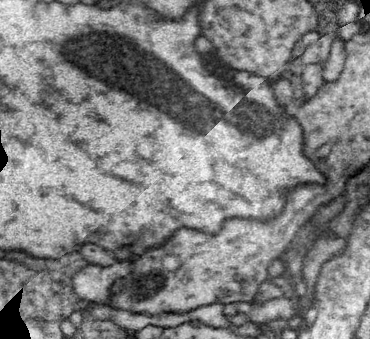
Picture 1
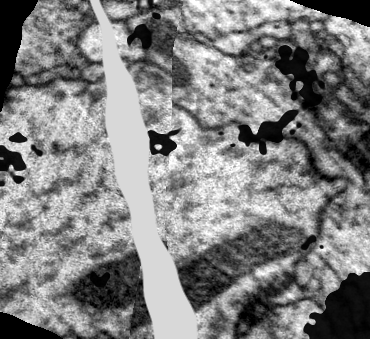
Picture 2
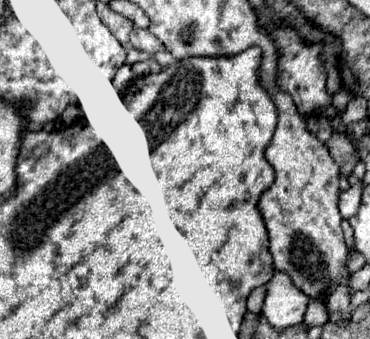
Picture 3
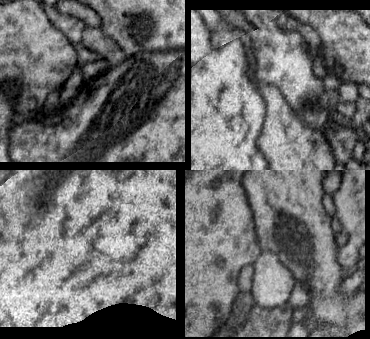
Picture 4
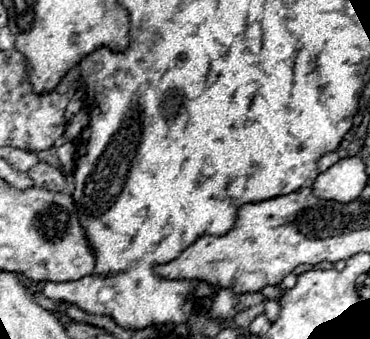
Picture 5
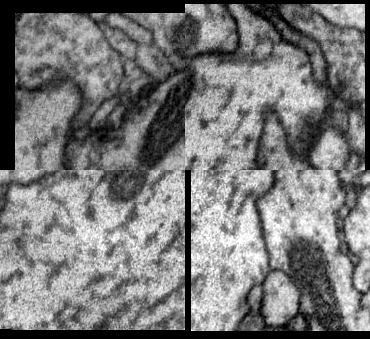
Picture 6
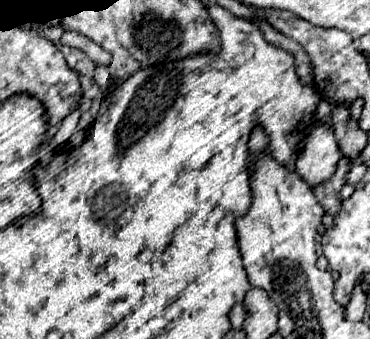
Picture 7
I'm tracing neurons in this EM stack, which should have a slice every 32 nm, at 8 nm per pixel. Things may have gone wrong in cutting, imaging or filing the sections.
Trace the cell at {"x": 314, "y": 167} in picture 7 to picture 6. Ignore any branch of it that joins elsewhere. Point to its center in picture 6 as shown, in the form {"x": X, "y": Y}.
{"x": 329, "y": 156}

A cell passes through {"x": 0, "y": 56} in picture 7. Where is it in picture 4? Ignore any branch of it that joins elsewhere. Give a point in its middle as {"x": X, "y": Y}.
{"x": 14, "y": 41}

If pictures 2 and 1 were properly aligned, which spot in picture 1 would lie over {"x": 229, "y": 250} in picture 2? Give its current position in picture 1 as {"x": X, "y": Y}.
{"x": 196, "y": 123}

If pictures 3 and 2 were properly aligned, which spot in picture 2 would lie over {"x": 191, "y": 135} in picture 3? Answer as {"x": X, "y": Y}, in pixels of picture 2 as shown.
{"x": 238, "y": 219}

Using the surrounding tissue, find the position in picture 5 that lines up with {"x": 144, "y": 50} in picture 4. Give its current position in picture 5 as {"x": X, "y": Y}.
{"x": 77, "y": 211}

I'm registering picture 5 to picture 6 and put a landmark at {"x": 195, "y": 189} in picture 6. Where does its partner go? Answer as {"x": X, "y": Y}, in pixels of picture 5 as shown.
{"x": 205, "y": 156}

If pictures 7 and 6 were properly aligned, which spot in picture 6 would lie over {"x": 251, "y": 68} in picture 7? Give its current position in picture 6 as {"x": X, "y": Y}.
{"x": 267, "y": 62}

